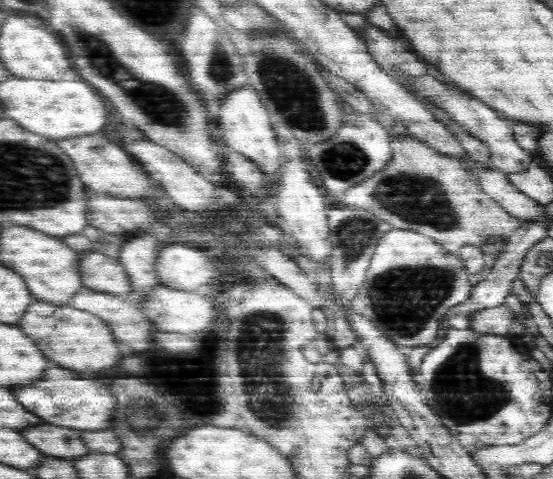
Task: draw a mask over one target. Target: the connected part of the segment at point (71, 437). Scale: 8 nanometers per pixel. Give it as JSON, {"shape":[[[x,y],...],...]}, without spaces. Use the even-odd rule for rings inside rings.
{"shape":[[[40,426],[40,428],[24,428],[24,438],[36,444],[42,452],[56,458],[84,458],[92,450],[82,440],[80,432],[72,432],[68,428],[56,426]]]}

